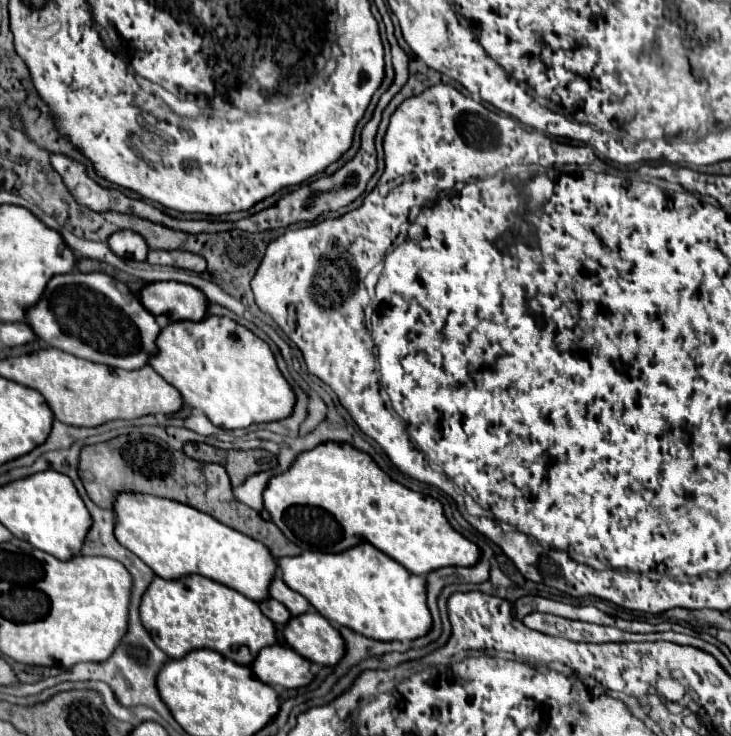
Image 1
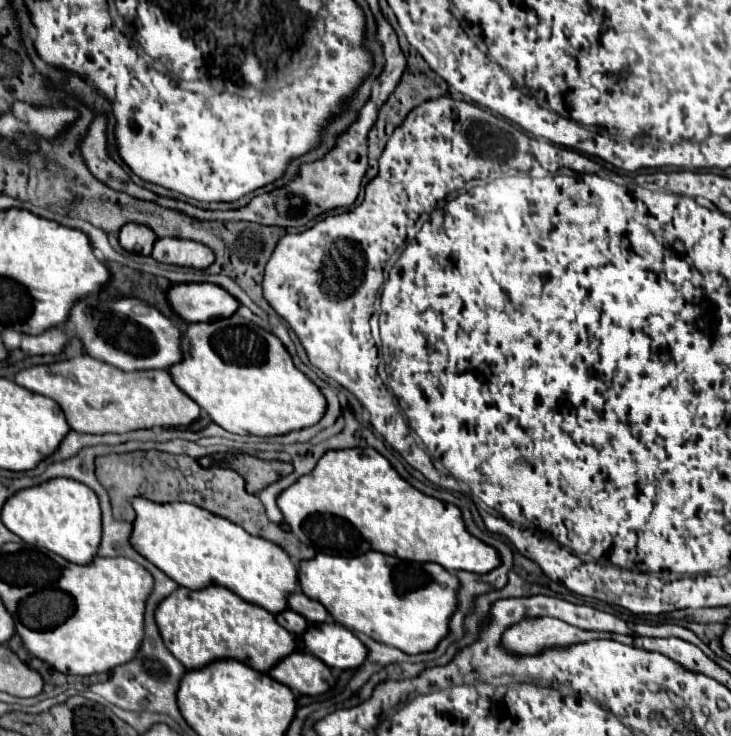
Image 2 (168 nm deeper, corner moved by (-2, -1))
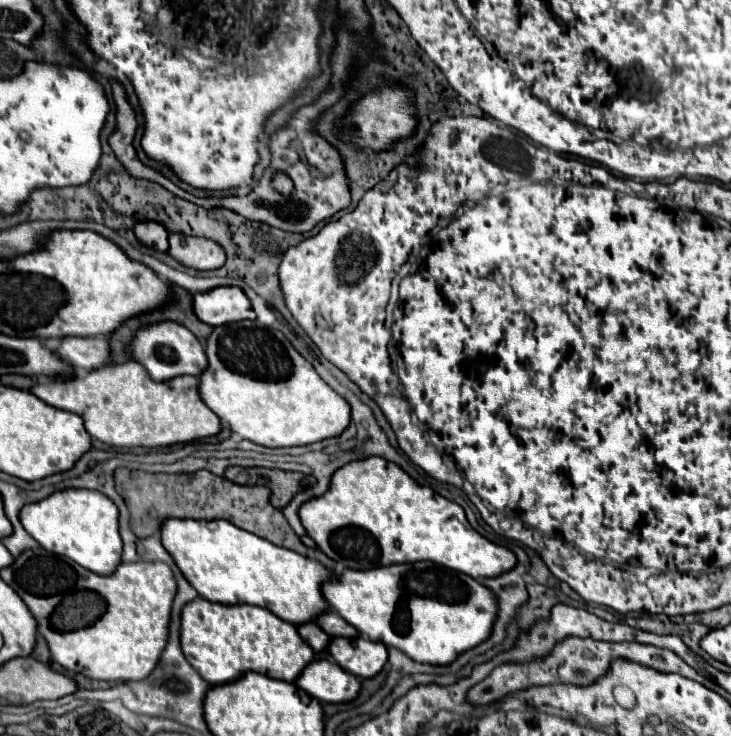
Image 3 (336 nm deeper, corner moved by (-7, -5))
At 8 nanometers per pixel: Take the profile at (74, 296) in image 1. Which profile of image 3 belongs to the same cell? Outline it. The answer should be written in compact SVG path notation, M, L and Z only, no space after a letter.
M160 322L140 328L130 342L130 352L154 380L172 380L184 374L200 376L208 368L208 358L200 340L188 328L176 322Z

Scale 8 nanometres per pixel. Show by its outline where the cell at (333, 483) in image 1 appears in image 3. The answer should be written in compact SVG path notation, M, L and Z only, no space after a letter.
M370 456L360 462L350 462L348 466L342 466L332 476L328 492L320 498L306 502L300 508L300 520L308 536L328 558L352 570L370 570L376 566L432 560L440 566L448 566L450 570L464 572L472 578L492 578L510 572L516 566L516 554L474 532L466 520L464 510L456 502L446 500L432 488L418 484L398 464L392 464L378 456Z

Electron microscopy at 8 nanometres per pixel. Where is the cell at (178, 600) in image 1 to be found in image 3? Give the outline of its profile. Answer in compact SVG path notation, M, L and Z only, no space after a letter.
M196 598L196 602L184 608L180 632L184 656L212 686L236 682L246 672L294 682L308 662L314 660L314 650L300 638L294 624L250 604L224 606Z

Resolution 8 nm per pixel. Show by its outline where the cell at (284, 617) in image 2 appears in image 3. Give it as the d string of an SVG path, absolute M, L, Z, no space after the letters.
M314 622L302 624L302 626L298 626L298 632L314 648L314 652L324 652L328 648L330 636L318 624L314 624Z

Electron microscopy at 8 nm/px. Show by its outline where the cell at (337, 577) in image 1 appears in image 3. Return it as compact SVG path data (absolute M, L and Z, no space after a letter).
M414 562L414 564L392 564L372 570L346 570L334 582L322 586L322 594L332 610L336 610L348 624L356 626L362 636L368 636L374 642L384 642L408 654L416 662L426 664L452 664L462 652L482 644L490 634L498 618L498 598L482 582L438 566L434 562Z

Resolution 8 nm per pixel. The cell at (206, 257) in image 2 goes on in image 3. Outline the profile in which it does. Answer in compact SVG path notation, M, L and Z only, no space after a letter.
M172 232L168 252L178 262L196 270L216 270L226 262L224 248L214 240L200 236L186 236Z

